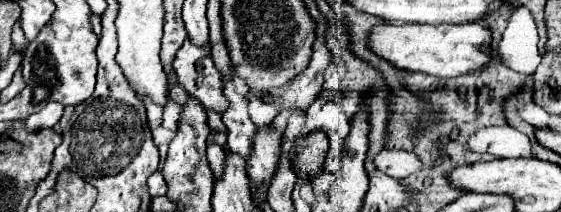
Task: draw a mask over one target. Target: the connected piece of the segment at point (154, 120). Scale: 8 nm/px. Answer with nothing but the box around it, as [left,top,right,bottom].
[144,102,162,130]

